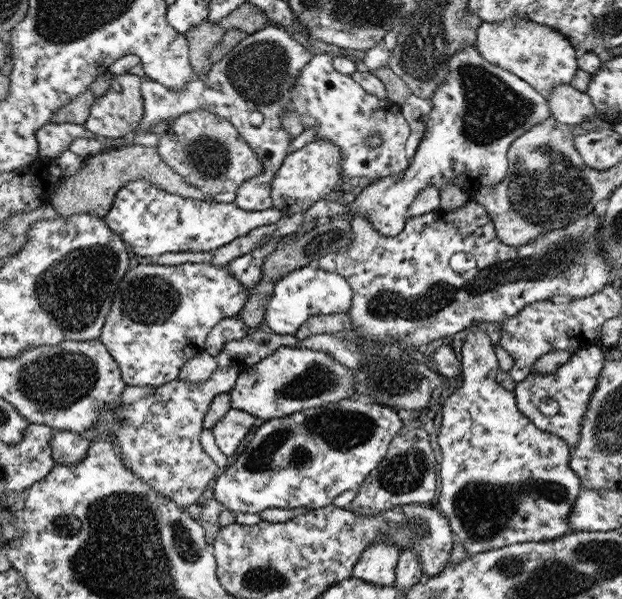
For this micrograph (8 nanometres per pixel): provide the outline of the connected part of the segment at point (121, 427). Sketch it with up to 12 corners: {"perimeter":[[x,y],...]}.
{"perimeter":[[238,367],[106,407],[84,436],[192,510],[220,469],[205,414]]}

